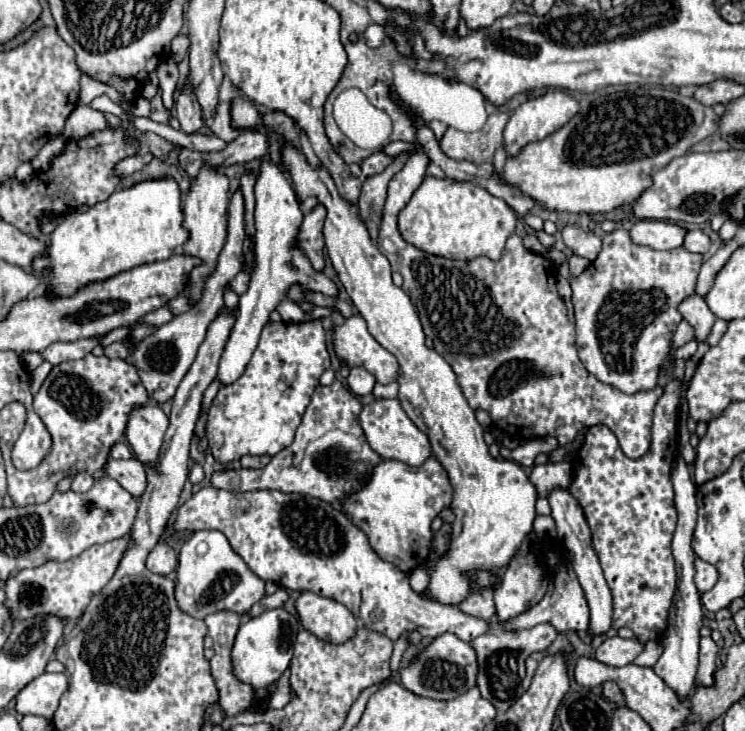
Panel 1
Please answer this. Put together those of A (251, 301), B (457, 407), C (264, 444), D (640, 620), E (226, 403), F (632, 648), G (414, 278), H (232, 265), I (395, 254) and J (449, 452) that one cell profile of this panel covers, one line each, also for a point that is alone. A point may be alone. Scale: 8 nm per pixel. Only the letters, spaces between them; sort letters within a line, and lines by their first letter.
A
B J
C E
D
F
G I
H

